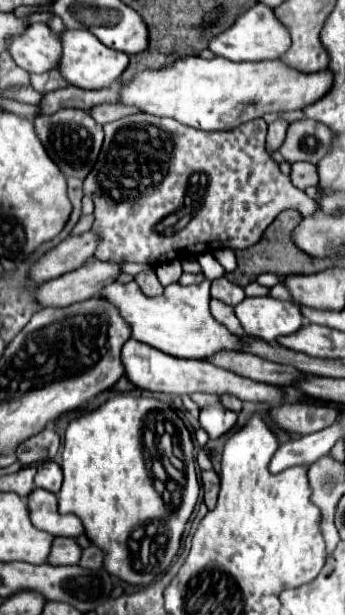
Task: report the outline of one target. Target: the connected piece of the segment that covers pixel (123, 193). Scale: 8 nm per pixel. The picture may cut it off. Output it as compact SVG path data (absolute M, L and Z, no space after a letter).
M133 113L103 125L105 141L95 167L83 181L83 195L95 203L93 233L97 235L99 261L129 261L151 267L185 255L215 249L247 249L255 245L267 225L285 209L311 215L317 203L279 171L279 165L265 151L267 123L253 119L233 131L197 131L173 119Z

